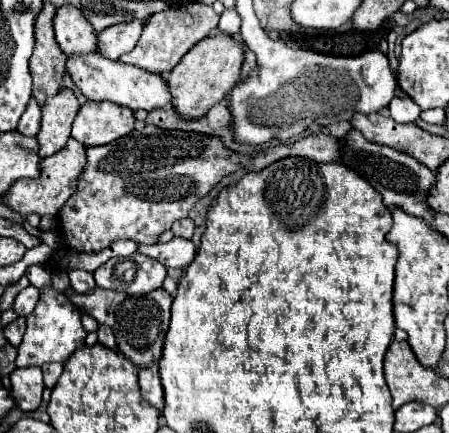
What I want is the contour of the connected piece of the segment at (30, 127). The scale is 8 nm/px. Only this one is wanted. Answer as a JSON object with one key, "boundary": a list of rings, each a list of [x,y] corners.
{"boundary":[[[31,98],[29,104],[27,104],[25,114],[19,120],[17,130],[21,134],[25,134],[25,136],[35,136],[39,132],[39,120],[41,120],[41,106],[39,106],[39,102],[35,98]]]}

